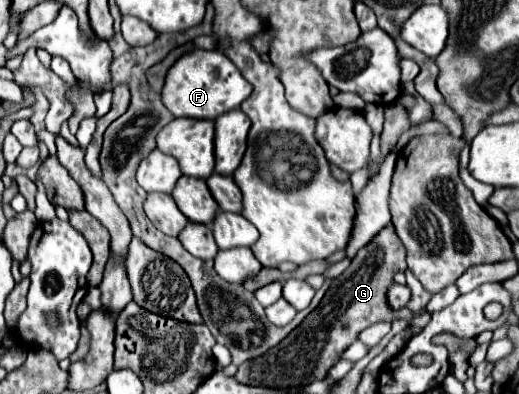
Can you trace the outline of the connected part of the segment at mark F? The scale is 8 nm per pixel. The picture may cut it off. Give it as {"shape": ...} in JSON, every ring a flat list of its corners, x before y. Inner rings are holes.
{"shape":[[193,50,181,56,167,72,163,86,163,104,173,116,215,120,217,116,235,110,251,94,253,86,239,74,237,66,221,50]]}

